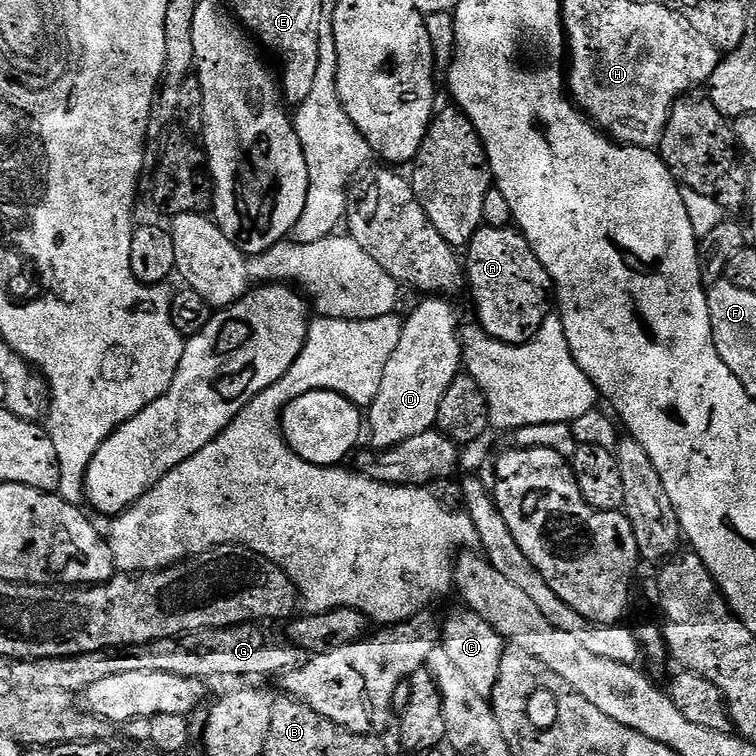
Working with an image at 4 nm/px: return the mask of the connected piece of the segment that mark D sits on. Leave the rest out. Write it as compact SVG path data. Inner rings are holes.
M429 295L412 313L402 320L402 334L386 370L382 374L382 386L378 398L374 398L366 412L366 424L372 427L371 447L376 450L393 448L414 434L430 432L436 428L438 406L442 406L442 394L450 390L450 382L461 375L462 349L460 332L456 328L456 312L448 300Z

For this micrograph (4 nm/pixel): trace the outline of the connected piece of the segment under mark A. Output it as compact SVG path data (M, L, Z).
M481 226L467 244L466 284L472 287L476 316L481 328L498 342L525 344L538 334L542 322L550 315L554 304L552 279L538 262L526 238L515 227L489 228Z

